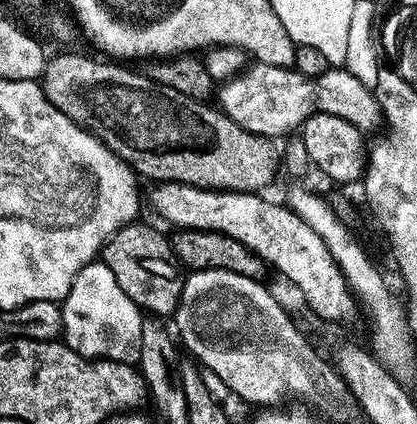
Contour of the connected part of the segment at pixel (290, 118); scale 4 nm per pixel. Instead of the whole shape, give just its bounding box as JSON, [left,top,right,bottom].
[216,64,384,140]

